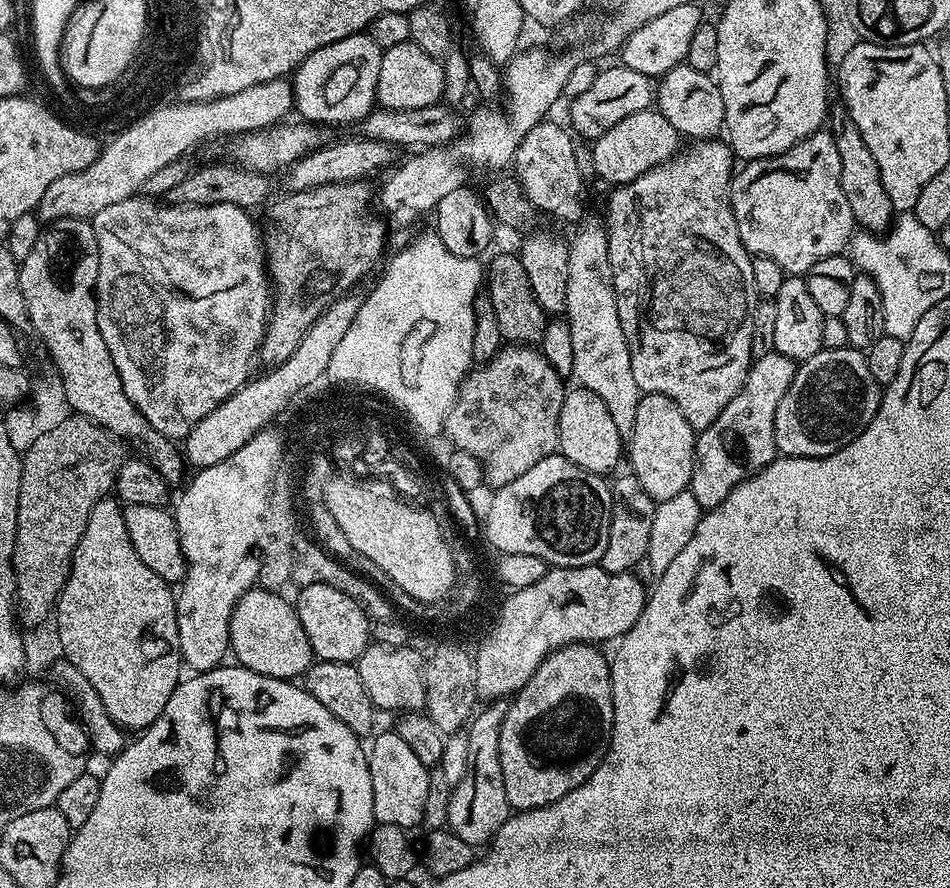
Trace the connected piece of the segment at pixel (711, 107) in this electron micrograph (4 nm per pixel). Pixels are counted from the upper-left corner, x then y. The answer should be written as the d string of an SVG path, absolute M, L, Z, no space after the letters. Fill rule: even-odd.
M687 62L674 66L674 70L659 77L654 88L654 107L662 114L662 118L666 118L666 122L670 122L670 126L674 126L674 130L680 132L681 137L693 141L711 140L725 131L719 84L709 73L694 70Z

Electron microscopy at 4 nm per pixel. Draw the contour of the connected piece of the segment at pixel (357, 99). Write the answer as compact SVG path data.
M368 34L342 38L338 42L330 42L330 46L322 46L322 50L314 50L314 54L298 65L290 80L295 111L300 111L305 121L321 126L355 125L376 104L381 51Z

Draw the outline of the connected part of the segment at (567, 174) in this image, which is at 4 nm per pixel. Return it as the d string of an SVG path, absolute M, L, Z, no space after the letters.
M548 118L541 120L525 136L519 137L514 175L537 213L544 215L545 212L556 220L579 222L586 216L584 212L586 182L581 174L578 174L577 163L574 162L574 136L563 123L551 124L550 121Z

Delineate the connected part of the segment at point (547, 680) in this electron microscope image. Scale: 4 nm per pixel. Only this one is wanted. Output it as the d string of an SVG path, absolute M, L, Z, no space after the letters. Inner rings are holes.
M569 644L566 648L552 649L534 670L530 682L505 707L500 727L500 761L509 809L525 812L566 798L570 790L582 786L598 770L607 756L614 722L612 669L609 657L600 651L594 644Z

